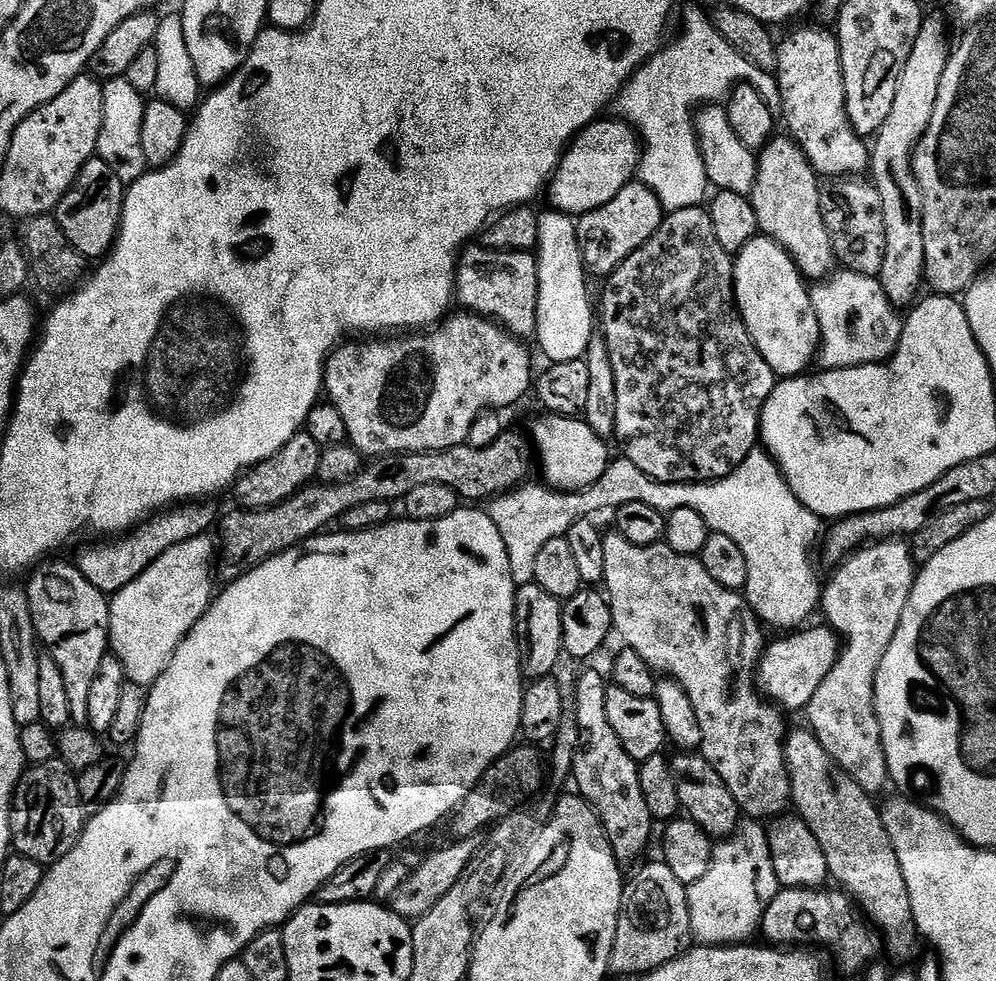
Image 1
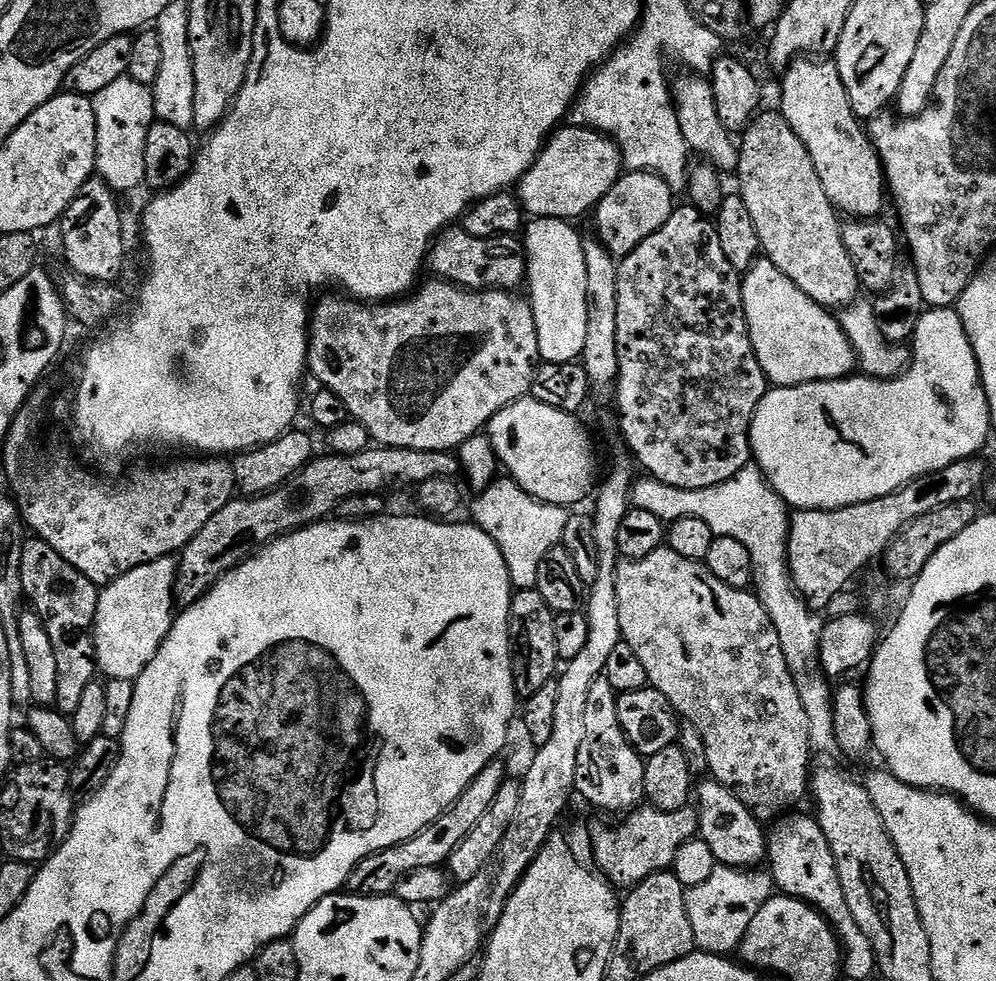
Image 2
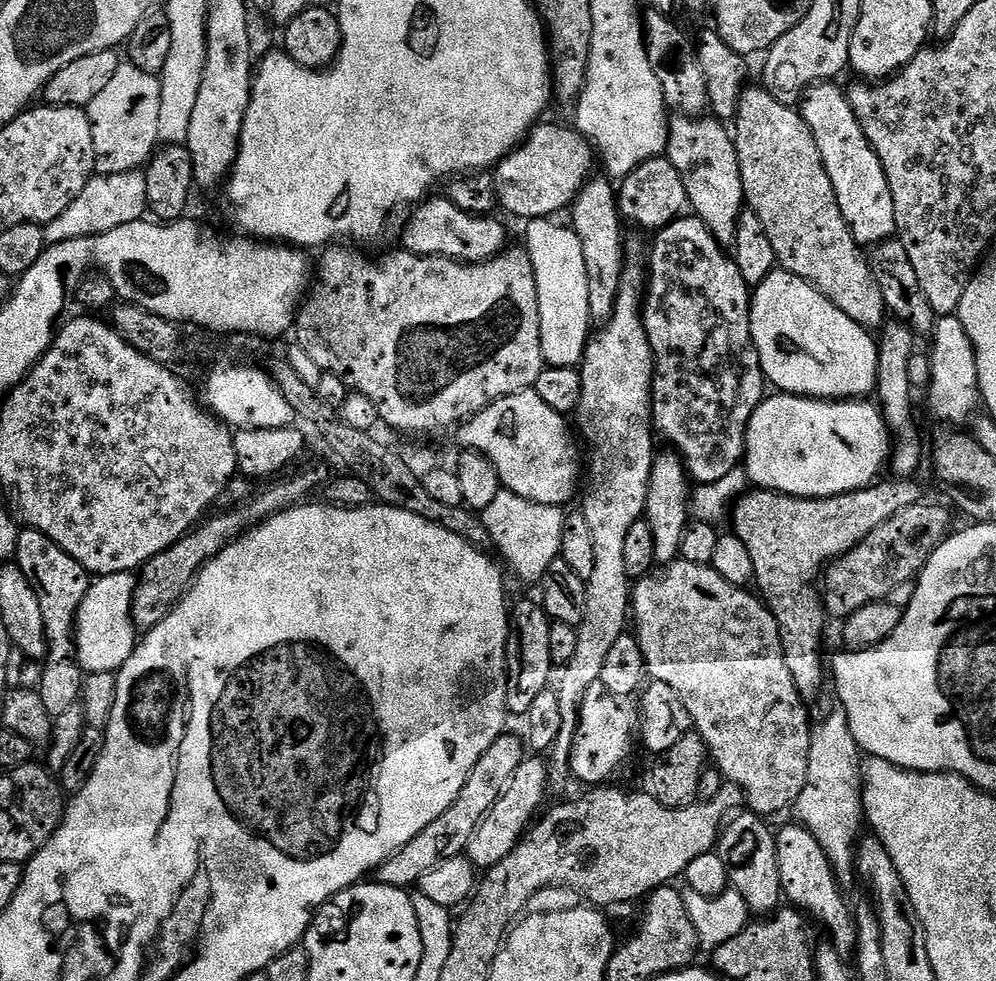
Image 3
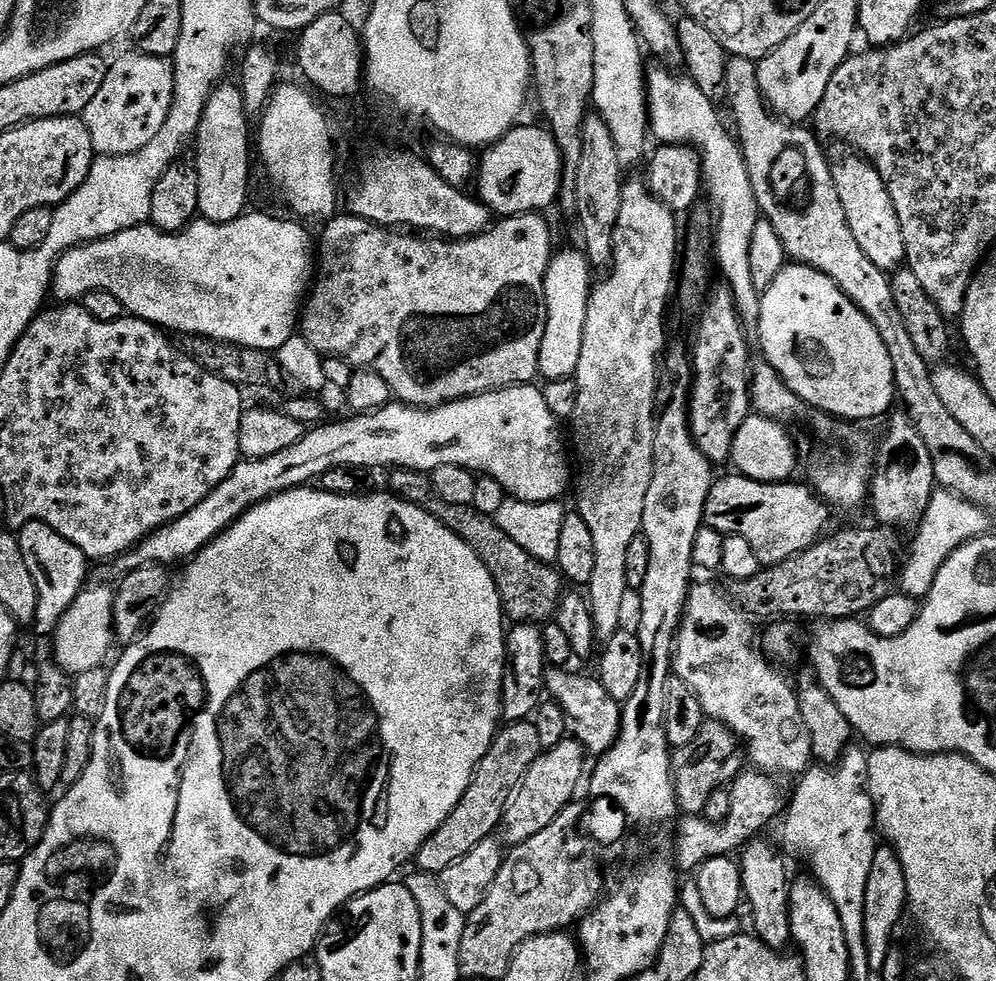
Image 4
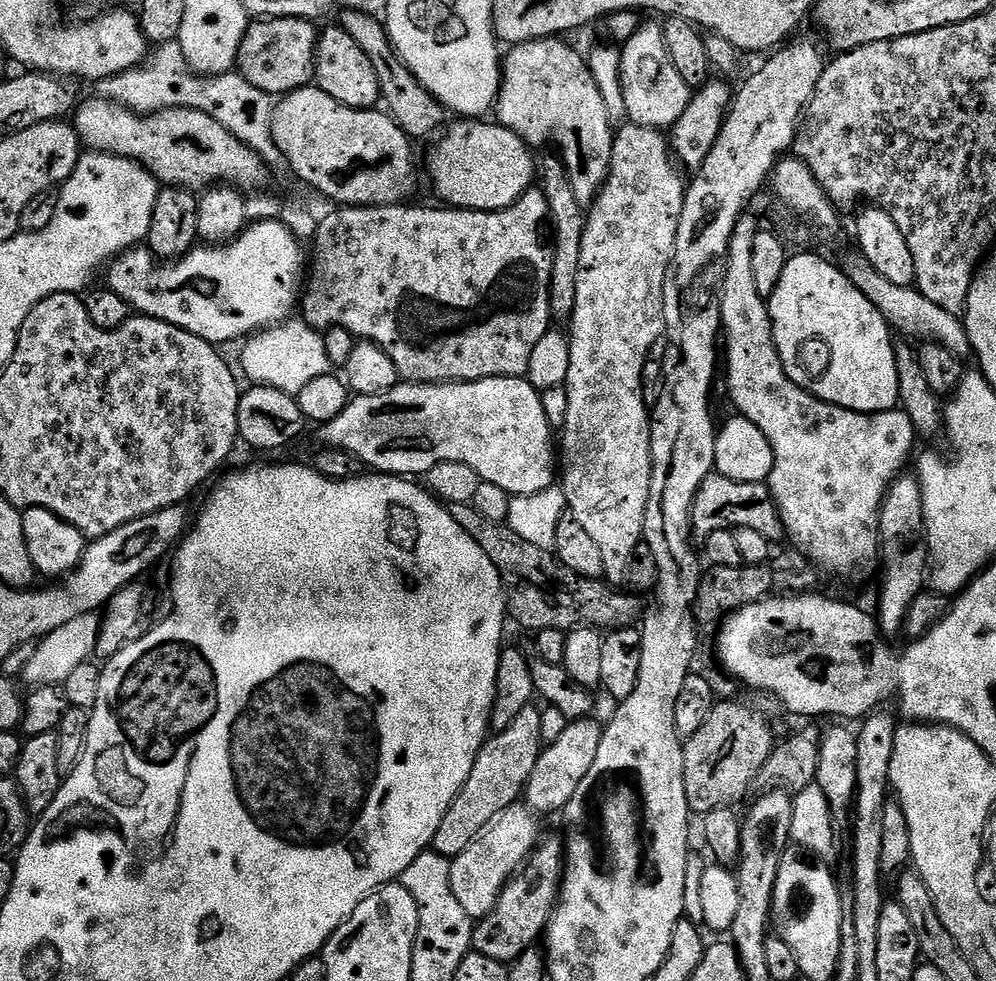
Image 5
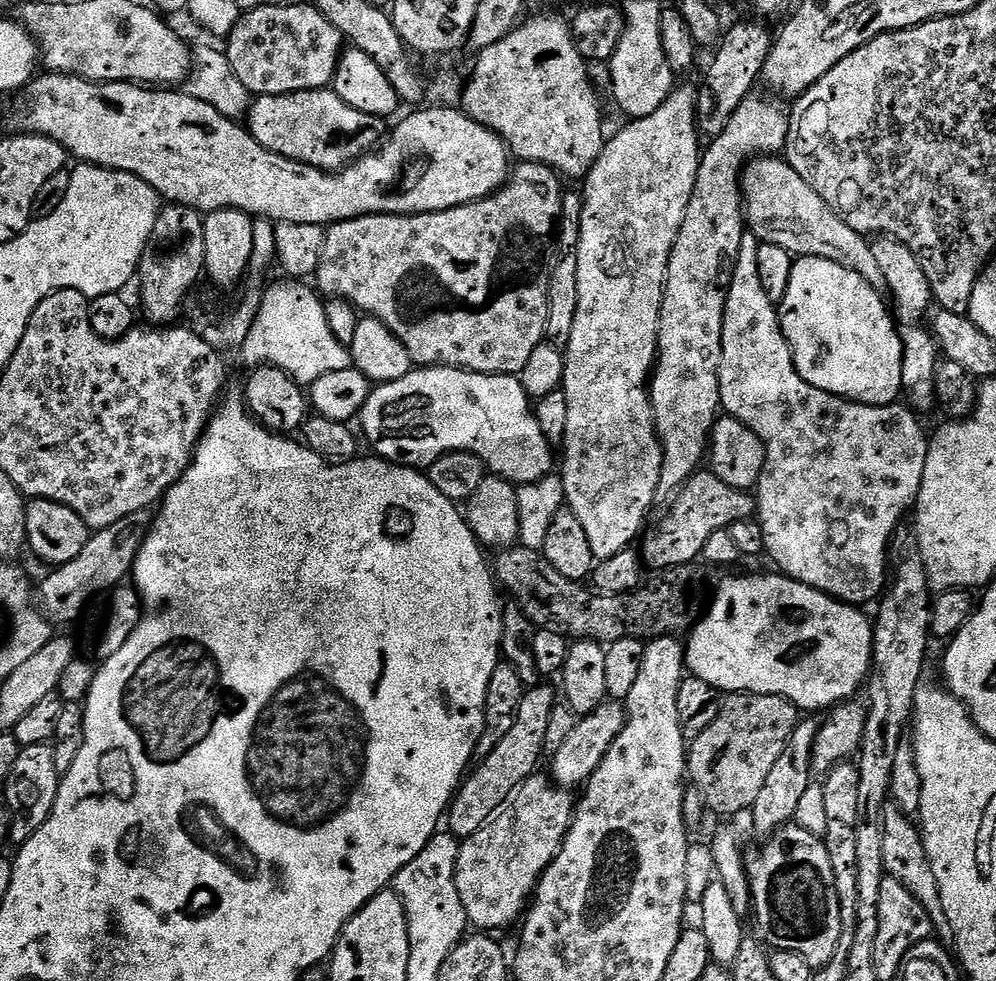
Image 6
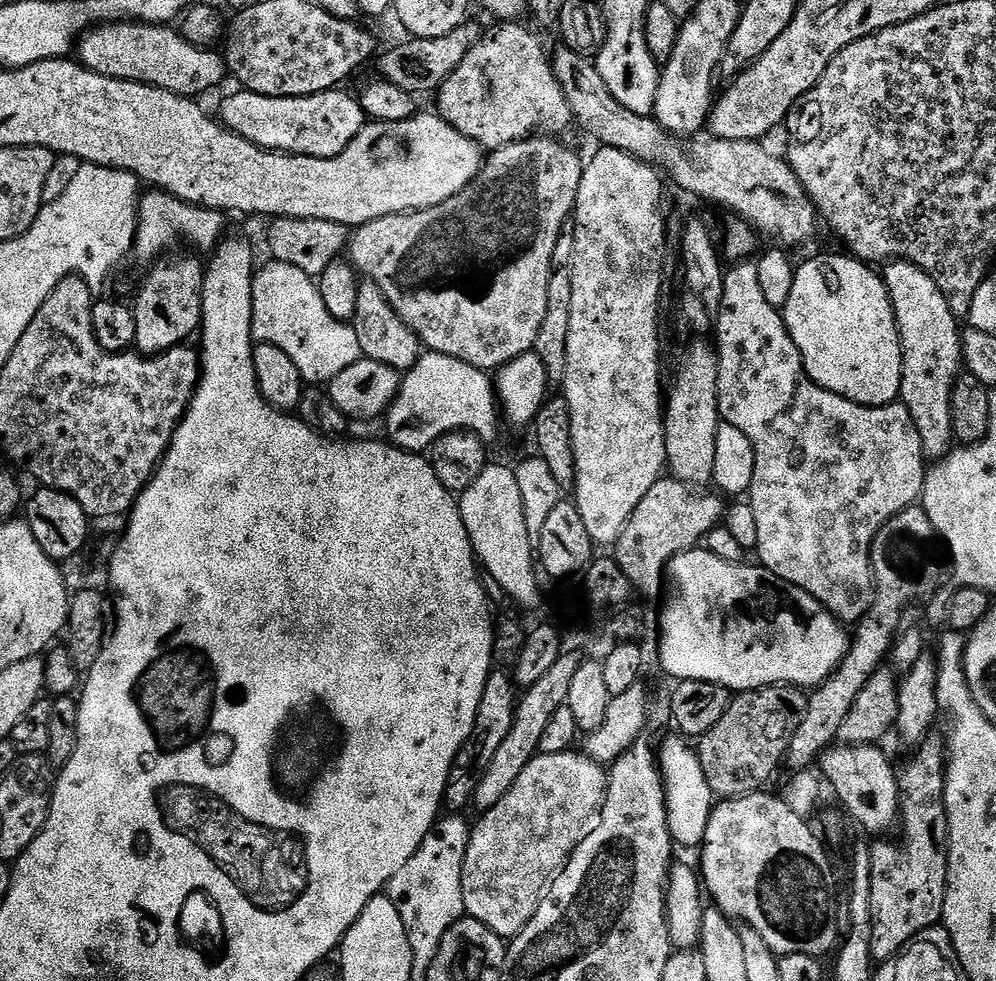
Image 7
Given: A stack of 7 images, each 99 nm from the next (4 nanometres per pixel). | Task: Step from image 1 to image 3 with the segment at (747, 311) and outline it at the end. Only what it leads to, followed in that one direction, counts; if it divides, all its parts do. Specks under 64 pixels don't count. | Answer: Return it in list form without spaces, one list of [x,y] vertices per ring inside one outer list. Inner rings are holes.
[[[777,270],[769,274],[763,282],[755,285],[752,292],[752,337],[754,346],[758,350],[758,358],[764,371],[765,381],[771,387],[773,384],[776,387],[773,389],[779,390],[781,393],[789,396],[811,396],[813,400],[858,400],[871,397],[875,393],[876,375],[878,374],[878,344],[873,333],[858,322],[854,322],[854,318],[850,318],[850,314],[842,314],[842,310],[838,310],[838,306],[831,304],[814,285],[794,274]]]

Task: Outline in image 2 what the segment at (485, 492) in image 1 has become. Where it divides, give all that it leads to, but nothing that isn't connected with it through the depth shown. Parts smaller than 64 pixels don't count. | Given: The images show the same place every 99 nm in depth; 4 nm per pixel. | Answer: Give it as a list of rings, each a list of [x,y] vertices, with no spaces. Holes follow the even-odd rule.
[[[383,446],[369,447],[367,452],[360,452],[356,456],[337,456],[335,454],[317,455],[298,474],[290,477],[287,484],[275,488],[272,492],[265,492],[263,496],[234,498],[194,538],[184,547],[178,556],[178,571],[176,574],[176,590],[174,600],[177,605],[187,606],[200,600],[230,569],[238,567],[243,560],[256,555],[266,544],[272,543],[277,536],[287,536],[289,532],[296,532],[308,524],[319,524],[329,519],[346,498],[354,498],[354,494],[383,493],[383,488],[392,488],[395,484],[411,489],[426,482],[426,478],[439,476],[455,477],[461,471],[460,461],[452,452],[435,452],[434,450],[406,450],[405,448],[386,448]]]

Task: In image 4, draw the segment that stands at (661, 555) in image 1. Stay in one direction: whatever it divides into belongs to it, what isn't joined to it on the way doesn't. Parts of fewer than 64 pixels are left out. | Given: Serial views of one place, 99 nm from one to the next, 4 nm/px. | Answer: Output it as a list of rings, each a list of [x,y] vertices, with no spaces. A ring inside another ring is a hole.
[[[693,583],[688,589],[688,601],[684,604],[680,631],[676,633],[672,667],[675,675],[686,681],[696,692],[705,717],[725,724],[737,741],[742,742],[747,759],[748,756],[752,759],[753,769],[769,774],[785,772],[788,776],[799,778],[813,763],[810,733],[806,730],[806,722],[802,722],[802,710],[795,687],[758,647],[758,628],[756,632],[752,624],[755,624],[753,617],[737,608],[725,589],[723,592],[712,584]]]

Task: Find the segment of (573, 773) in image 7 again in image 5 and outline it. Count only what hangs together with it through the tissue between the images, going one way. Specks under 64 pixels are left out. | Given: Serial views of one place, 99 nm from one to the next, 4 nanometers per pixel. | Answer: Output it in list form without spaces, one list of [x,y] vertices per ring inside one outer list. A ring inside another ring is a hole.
[[[514,803],[502,810],[498,818],[490,821],[482,834],[478,834],[478,838],[474,838],[474,842],[470,842],[470,846],[466,846],[466,850],[462,850],[462,854],[452,860],[450,882],[454,898],[458,898],[462,910],[466,910],[466,914],[474,922],[492,912],[508,879],[524,865],[540,843],[542,833],[536,820],[539,820],[537,813],[527,803]]]

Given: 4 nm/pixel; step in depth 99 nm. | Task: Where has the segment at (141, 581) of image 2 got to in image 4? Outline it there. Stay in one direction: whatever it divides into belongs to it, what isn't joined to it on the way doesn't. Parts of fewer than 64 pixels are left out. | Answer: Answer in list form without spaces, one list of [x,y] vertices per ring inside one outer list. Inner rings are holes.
[[[85,587],[83,592],[78,594],[78,598],[74,598],[74,602],[70,606],[70,610],[66,610],[66,614],[62,614],[62,622],[58,622],[55,636],[51,637],[50,644],[56,651],[54,662],[62,670],[66,670],[69,676],[77,676],[82,674],[82,670],[94,670],[101,667],[105,663],[104,659],[108,656],[108,651],[114,645],[114,625],[112,623],[112,614],[116,611],[116,596],[108,588],[92,588]]]

